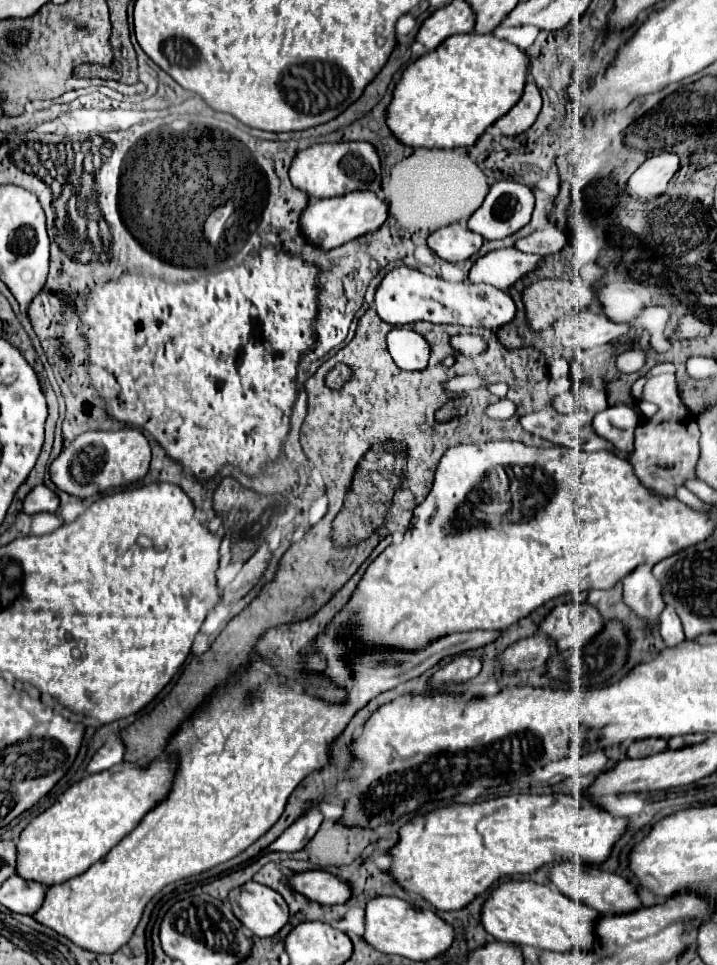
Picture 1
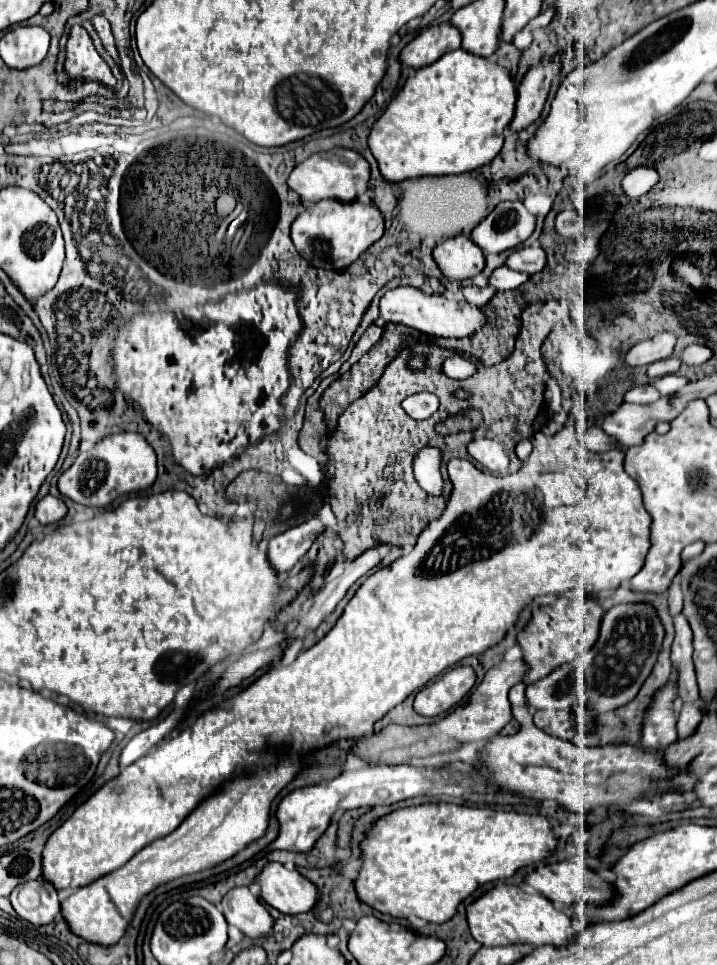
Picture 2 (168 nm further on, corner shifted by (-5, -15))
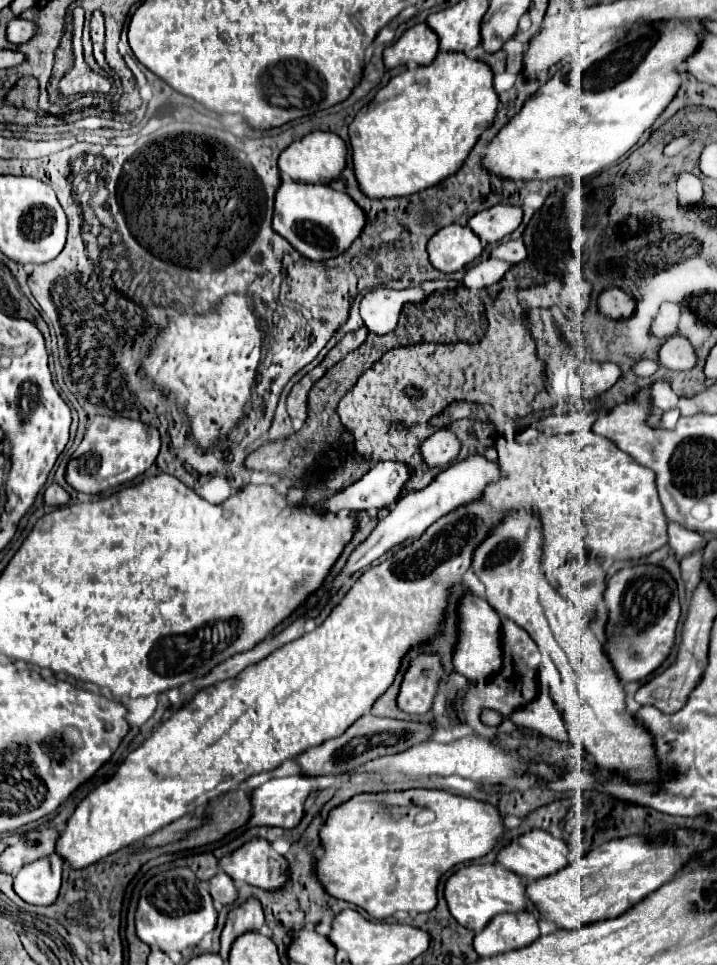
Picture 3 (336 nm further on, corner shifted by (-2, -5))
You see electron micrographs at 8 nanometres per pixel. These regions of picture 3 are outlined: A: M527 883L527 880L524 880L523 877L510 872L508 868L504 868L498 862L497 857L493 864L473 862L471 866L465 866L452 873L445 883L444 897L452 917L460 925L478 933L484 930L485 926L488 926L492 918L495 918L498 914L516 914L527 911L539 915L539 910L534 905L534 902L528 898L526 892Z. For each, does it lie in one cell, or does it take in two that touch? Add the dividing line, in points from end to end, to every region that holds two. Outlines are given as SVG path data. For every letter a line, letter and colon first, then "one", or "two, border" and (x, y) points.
A: one

